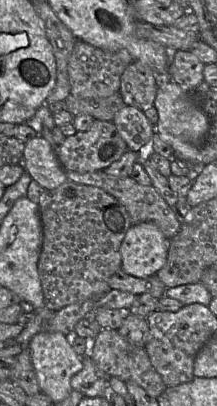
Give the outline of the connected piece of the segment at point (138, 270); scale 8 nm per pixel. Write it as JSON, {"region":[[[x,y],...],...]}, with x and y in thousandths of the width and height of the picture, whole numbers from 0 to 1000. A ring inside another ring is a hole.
{"region":[[[700,547],[608,554],[558,601],[562,665],[677,685],[765,650],[783,589]]]}

